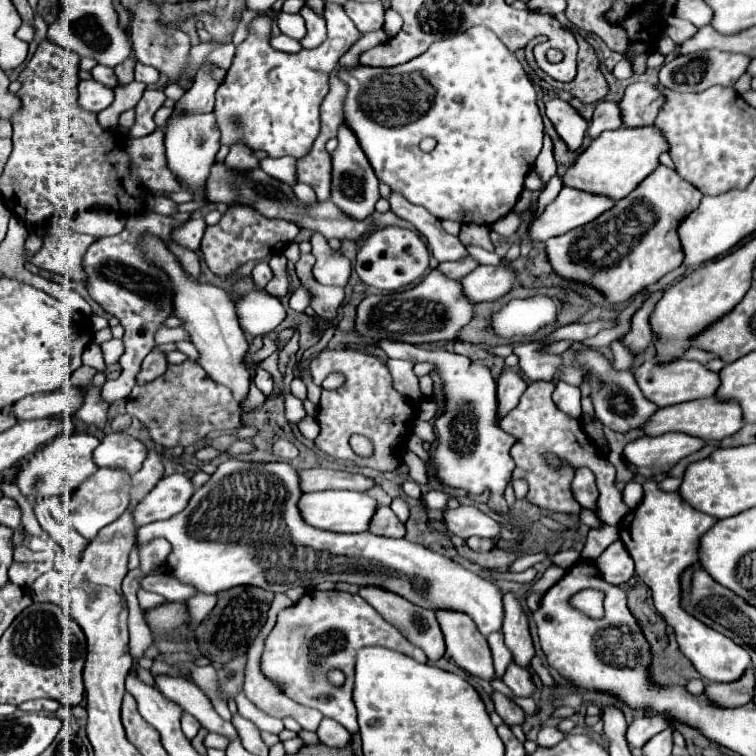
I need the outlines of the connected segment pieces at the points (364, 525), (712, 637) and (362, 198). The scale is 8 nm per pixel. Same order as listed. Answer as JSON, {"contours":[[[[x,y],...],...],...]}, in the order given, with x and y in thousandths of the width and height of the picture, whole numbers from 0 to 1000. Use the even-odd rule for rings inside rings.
{"contours":[[[[421,649],[421,652],[402,652],[394,671],[397,679],[402,681],[402,689],[413,697],[466,705],[466,702],[487,702],[489,687],[497,679],[500,665],[487,652],[474,652],[474,649]]],[[[868,636],[852,639],[852,660],[841,673],[836,673],[817,694],[820,713],[841,745],[841,761],[862,779],[868,808],[892,832],[899,861],[918,877],[921,888],[937,901],[966,901],[976,898],[992,880],[992,866],[984,856],[974,853],[960,840],[934,829],[899,800],[899,761],[913,747],[923,745],[923,718],[926,710],[950,687],[937,684],[915,673],[897,649],[876,649]]],[[[450,168],[447,197],[439,202],[439,261],[437,263],[468,290],[484,290],[489,282],[495,282],[495,271],[503,263],[500,234],[495,231],[487,210],[481,208],[474,184],[458,168]]]]}

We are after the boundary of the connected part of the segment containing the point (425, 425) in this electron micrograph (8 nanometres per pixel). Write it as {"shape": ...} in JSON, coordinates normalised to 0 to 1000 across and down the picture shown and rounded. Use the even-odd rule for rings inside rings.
{"shape":[[[549,554],[546,573],[556,578],[560,583],[567,585],[570,587],[577,583],[574,565],[567,558]]]}

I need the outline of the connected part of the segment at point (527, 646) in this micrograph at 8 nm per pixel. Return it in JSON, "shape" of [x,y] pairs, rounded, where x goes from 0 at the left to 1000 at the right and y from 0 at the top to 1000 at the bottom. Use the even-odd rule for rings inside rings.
{"shape":[[[669,784],[664,792],[667,792],[664,837],[669,853],[677,861],[683,877],[688,877],[690,882],[701,882],[701,872],[706,869],[706,853],[704,853],[701,827],[698,827],[698,813],[680,784]]]}

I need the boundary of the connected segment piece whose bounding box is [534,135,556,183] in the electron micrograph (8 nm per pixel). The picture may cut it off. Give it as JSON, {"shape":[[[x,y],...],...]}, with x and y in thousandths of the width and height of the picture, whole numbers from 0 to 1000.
{"shape":[[[720,179],[720,194],[717,194],[717,200],[709,210],[706,226],[712,229],[717,242],[725,242],[728,234],[735,229],[735,213],[733,213],[733,205],[730,205],[730,187],[728,187],[725,179]]]}

